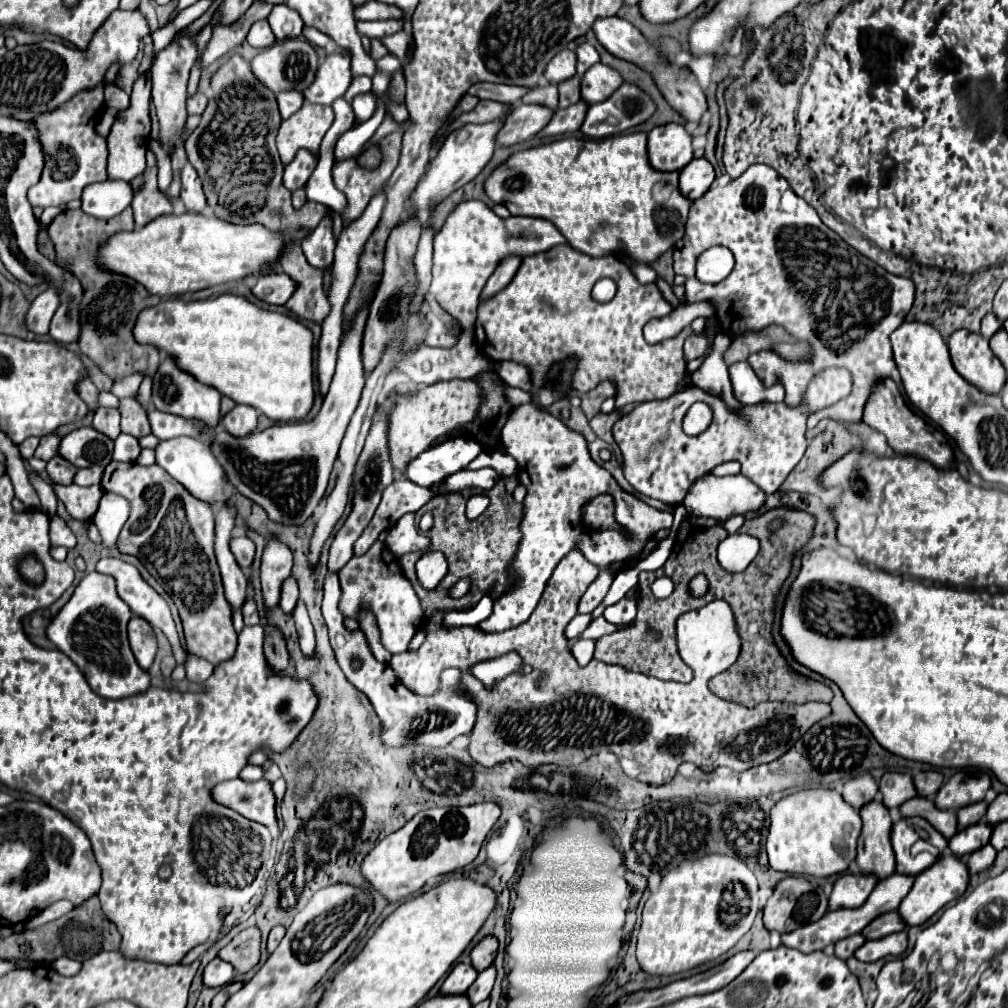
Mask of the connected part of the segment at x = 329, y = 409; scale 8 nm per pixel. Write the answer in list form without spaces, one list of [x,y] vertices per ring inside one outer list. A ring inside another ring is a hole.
[[[364,304],[352,318],[350,328],[340,338],[336,372],[318,416],[310,422],[274,424],[266,430],[256,430],[252,436],[228,436],[218,430],[210,450],[220,460],[228,482],[246,498],[260,504],[268,516],[284,524],[304,524],[314,512],[318,500],[328,488],[332,464],[338,456],[342,436],[358,406],[364,388],[364,364],[360,356],[360,340],[364,338],[364,320],[368,320],[370,304]]]

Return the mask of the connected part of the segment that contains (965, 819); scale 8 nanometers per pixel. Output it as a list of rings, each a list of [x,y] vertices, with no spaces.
[[[978,802],[978,804],[970,804],[970,806],[964,806],[958,810],[958,828],[968,828],[972,824],[978,824],[982,822],[984,814],[986,814],[986,802]]]

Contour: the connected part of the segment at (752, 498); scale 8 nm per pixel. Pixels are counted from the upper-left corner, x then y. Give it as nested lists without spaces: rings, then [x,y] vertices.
[[[706,474],[700,480],[696,480],[696,484],[692,484],[692,488],[688,490],[688,496],[684,498],[684,508],[688,510],[688,514],[696,514],[696,516],[708,516],[708,518],[716,518],[716,520],[728,520],[734,514],[746,514],[750,510],[758,510],[764,504],[766,494],[752,484],[746,476],[736,474],[736,476],[714,476],[714,474]]]

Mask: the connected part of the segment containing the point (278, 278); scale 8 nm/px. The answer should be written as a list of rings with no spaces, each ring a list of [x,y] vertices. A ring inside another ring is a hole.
[[[272,272],[268,276],[260,276],[252,292],[268,304],[286,304],[286,300],[296,292],[296,282],[284,272]]]

